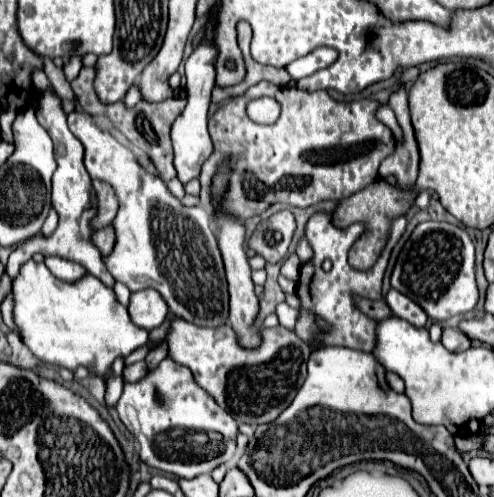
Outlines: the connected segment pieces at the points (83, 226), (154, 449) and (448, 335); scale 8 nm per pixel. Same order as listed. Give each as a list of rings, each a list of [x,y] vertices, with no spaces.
[[[54,90],[40,92],[38,106],[36,106],[36,116],[38,116],[38,122],[46,128],[46,132],[50,134],[50,138],[54,142],[54,156],[56,156],[58,168],[52,176],[52,206],[56,208],[58,216],[60,216],[60,222],[58,222],[58,228],[52,232],[52,236],[38,234],[36,238],[32,236],[30,240],[18,244],[14,248],[14,252],[10,254],[10,258],[8,258],[6,272],[10,274],[10,278],[14,278],[20,270],[20,266],[24,262],[28,262],[32,258],[32,254],[36,254],[36,252],[40,252],[44,256],[54,254],[54,256],[62,256],[62,258],[68,258],[68,260],[74,260],[74,262],[82,264],[88,270],[88,274],[96,276],[98,280],[108,284],[108,288],[112,288],[116,280],[106,270],[106,266],[102,262],[102,254],[98,252],[98,248],[90,242],[92,230],[90,230],[88,222],[96,214],[96,208],[94,208],[94,198],[96,196],[94,196],[94,190],[92,190],[90,176],[88,176],[88,172],[84,168],[84,162],[82,162],[84,146],[70,132],[68,122],[66,122],[66,112],[62,110],[62,98]]]
[[[170,356],[138,382],[126,382],[116,410],[124,426],[140,442],[140,458],[148,466],[180,478],[212,472],[216,466],[232,460],[236,452],[238,422],[212,396],[204,394],[188,368],[176,364]]]
[[[444,328],[442,332],[442,344],[450,350],[450,352],[462,352],[468,350],[472,346],[472,338],[464,336],[464,332],[460,332],[458,328]]]

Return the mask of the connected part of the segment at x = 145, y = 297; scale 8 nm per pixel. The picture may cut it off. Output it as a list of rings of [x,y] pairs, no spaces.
[[[146,288],[146,290],[134,292],[130,296],[128,312],[130,312],[130,318],[136,326],[152,330],[164,322],[166,314],[168,314],[168,304],[160,296],[160,292]]]

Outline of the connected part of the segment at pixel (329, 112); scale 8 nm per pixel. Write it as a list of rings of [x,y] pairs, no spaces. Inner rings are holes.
[[[266,80],[254,84],[242,96],[234,96],[222,104],[210,118],[208,128],[214,152],[202,166],[200,206],[212,214],[214,206],[208,188],[216,168],[228,158],[232,174],[224,208],[244,220],[262,214],[276,202],[306,208],[322,200],[340,200],[360,192],[378,180],[380,162],[396,150],[392,130],[376,118],[380,106],[382,104],[376,100],[358,100],[350,104],[334,102],[324,90],[306,92],[276,86]],[[262,96],[270,96],[282,106],[278,122],[270,126],[256,124],[246,114],[248,102]]]

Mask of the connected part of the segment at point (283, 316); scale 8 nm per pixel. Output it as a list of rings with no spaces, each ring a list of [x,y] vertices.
[[[282,302],[282,304],[278,304],[276,306],[276,316],[278,316],[278,320],[280,320],[280,324],[284,326],[284,328],[294,328],[294,324],[296,324],[296,318],[298,318],[298,312],[294,310],[294,308],[290,308],[286,302]]]

